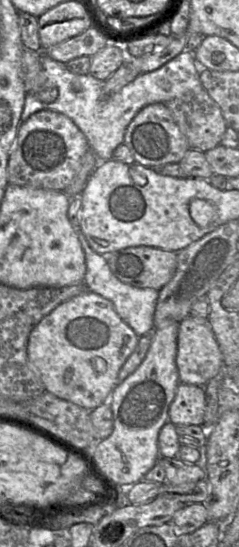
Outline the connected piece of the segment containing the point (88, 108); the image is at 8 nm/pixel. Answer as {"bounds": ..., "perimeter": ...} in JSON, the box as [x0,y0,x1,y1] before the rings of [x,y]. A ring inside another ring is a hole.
{"bounds":[20,50,202,162],"perimeter":[[[184,50],[178,56],[157,70],[141,73],[112,95],[104,93],[104,81],[89,74],[77,75],[71,73],[66,64],[51,59],[44,51],[40,51],[40,62],[46,76],[55,84],[58,97],[52,103],[43,103],[33,94],[26,93],[20,122],[26,121],[32,114],[41,110],[55,111],[70,118],[87,139],[90,149],[100,162],[112,159],[114,150],[124,141],[125,131],[135,115],[145,106],[154,103],[167,103],[184,95],[186,92],[200,91],[202,87],[194,53]],[[73,82],[81,84],[79,91],[72,88]]]}

